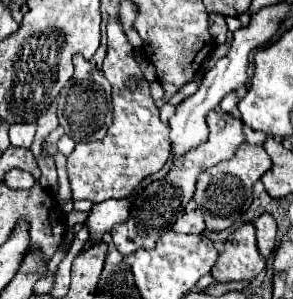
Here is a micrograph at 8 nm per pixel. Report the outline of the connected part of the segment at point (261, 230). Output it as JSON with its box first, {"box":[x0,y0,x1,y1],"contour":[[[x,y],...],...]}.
{"box":[255,214,277,258],"contour":[[[261,214],[255,222],[257,228],[257,246],[263,258],[269,258],[275,250],[275,236],[277,236],[277,224],[271,214]]]}

